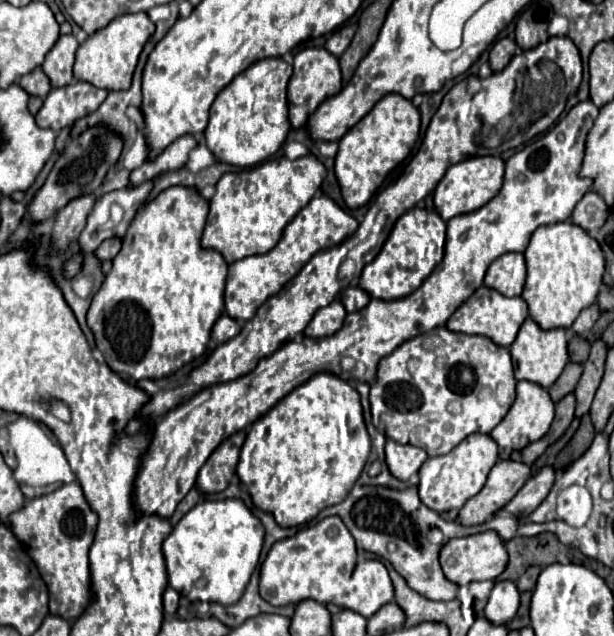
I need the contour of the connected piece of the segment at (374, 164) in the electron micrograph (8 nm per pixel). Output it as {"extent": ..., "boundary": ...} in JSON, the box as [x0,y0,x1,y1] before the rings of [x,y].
{"extent":[335,93,419,209],"boundary":[[[389,93],[373,105],[373,109],[347,131],[339,141],[335,157],[335,175],[349,209],[365,205],[381,187],[387,173],[399,165],[415,145],[419,137],[419,109],[399,93]]]}

